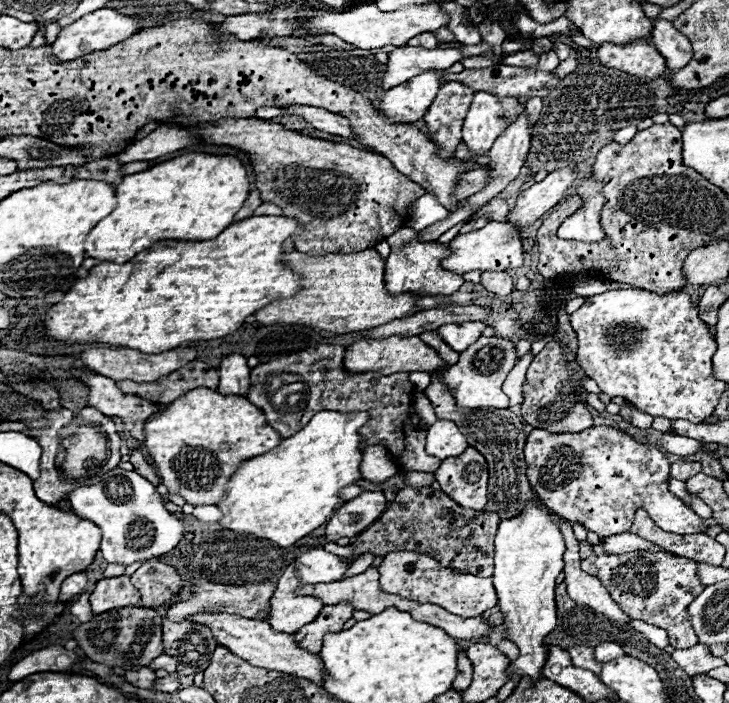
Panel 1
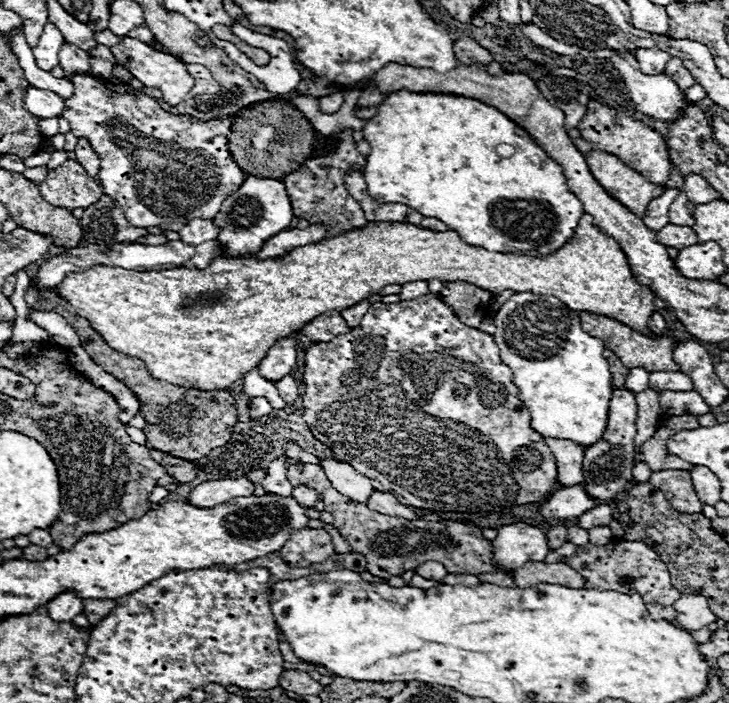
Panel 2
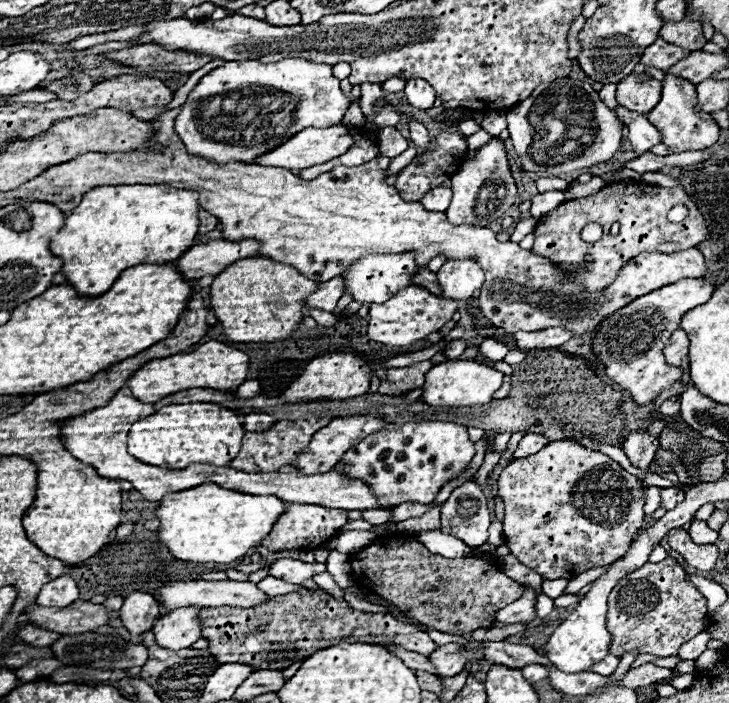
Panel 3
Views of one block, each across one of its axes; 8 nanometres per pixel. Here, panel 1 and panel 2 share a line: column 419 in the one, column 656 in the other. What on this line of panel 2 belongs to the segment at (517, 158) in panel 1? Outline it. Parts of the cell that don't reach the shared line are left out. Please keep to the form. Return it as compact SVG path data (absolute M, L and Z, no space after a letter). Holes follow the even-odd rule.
M666 224L658 234L656 234L660 244L666 244L668 248L688 248L690 244L698 244L696 232L690 226L676 226L676 224Z

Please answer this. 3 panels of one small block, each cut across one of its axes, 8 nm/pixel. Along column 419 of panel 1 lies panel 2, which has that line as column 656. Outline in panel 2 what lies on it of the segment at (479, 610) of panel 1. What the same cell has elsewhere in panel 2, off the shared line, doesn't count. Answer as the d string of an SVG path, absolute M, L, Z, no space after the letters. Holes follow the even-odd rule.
M616 540L614 544L610 542L608 546L586 544L576 550L576 556L564 558L564 562L584 576L588 588L618 590L624 594L634 592L634 594L640 594L644 602L658 602L658 604L674 604L674 600L678 600L680 596L678 590L670 582L666 564L650 546L640 544L640 542Z

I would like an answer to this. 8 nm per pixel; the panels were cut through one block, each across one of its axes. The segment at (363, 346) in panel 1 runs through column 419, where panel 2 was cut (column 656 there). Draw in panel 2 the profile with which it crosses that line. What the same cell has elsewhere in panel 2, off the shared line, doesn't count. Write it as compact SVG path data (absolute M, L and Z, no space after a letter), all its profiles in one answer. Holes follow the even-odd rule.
M582 312L580 314L580 322L582 328L586 332L590 332L590 336L598 336L600 340L604 340L606 348L612 350L626 368L646 368L648 372L660 372L660 370L668 370L668 372L676 372L680 366L672 360L672 352L678 344L678 340L674 336L658 336L658 338L650 338L642 332L632 330L630 326L608 318L608 316L594 316L592 312Z

